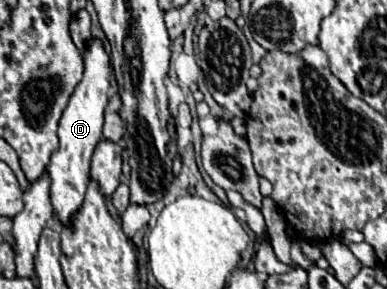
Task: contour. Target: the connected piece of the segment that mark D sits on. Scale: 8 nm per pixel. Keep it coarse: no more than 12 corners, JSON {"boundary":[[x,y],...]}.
{"boundary":[[84,52],[84,76],[58,124],[50,196],[70,224],[102,140],[110,58]]}

